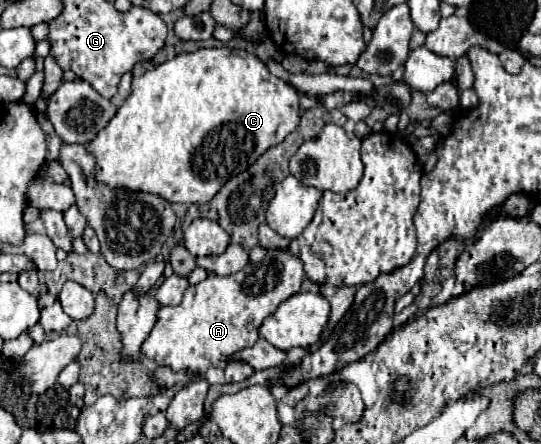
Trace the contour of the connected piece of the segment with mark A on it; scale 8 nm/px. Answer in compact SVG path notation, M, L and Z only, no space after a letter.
M256 246L250 250L250 262L244 270L230 276L209 274L194 288L188 286L178 306L162 306L140 352L158 366L168 366L174 372L186 370L202 376L210 366L226 368L232 362L232 354L258 340L262 320L274 314L280 302L300 292L302 280L304 268L296 254L290 250L266 250Z

